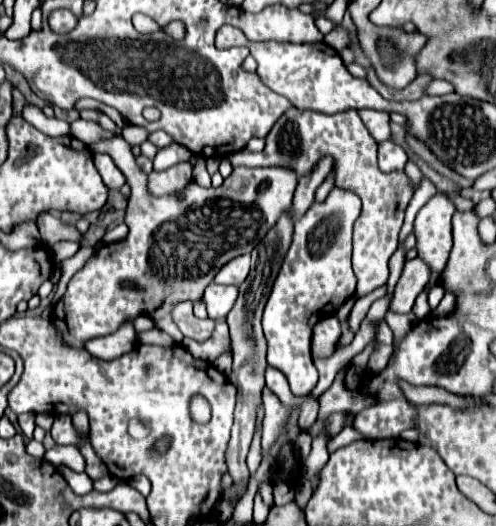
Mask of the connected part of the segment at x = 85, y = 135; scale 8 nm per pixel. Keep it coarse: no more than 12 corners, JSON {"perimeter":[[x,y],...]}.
{"perimeter":[[75,120],[73,136],[85,144],[93,142],[105,132],[97,122]]}

